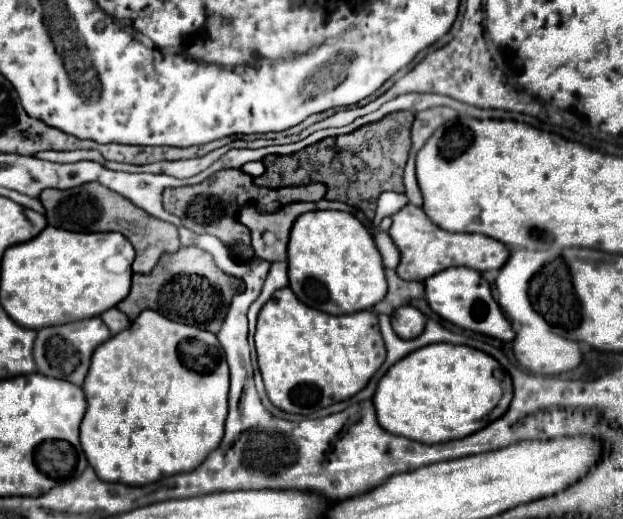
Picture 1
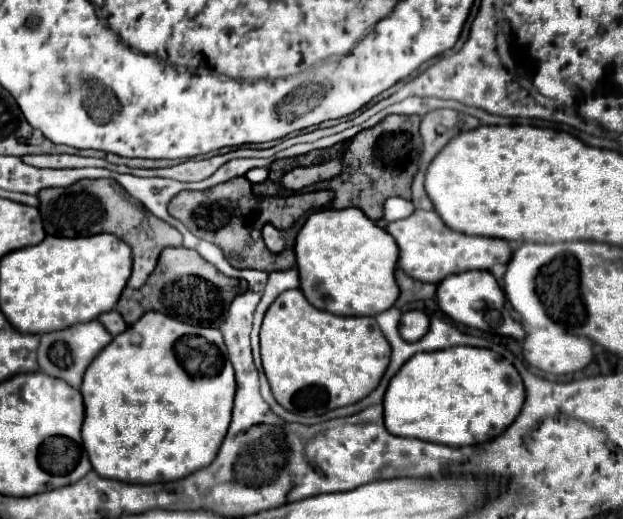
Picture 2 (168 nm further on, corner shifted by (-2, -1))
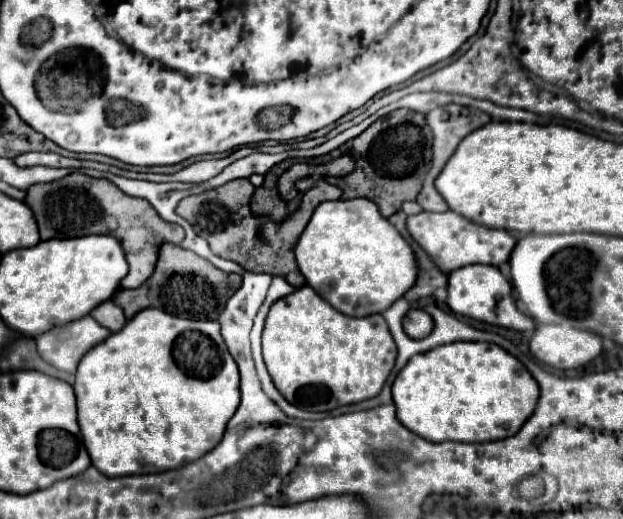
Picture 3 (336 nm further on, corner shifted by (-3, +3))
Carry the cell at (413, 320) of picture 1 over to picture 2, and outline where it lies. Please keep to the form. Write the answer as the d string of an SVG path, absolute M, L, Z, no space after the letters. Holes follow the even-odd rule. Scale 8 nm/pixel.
M406 311L402 313L402 321L400 321L400 335L404 341L418 341L424 337L424 333L428 331L428 315L422 311Z

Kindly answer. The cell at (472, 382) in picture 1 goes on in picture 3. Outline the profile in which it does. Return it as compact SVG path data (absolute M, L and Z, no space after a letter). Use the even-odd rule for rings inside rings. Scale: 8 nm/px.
M457 341L413 355L395 377L391 393L397 407L397 419L415 435L433 443L483 443L513 437L521 429L521 425L529 419L537 405L539 385L525 369L525 365L521 365L511 353L507 353L499 345L483 341Z

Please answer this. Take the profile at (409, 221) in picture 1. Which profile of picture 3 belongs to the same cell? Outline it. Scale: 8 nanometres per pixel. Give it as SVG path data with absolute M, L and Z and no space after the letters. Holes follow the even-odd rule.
M421 211L417 215L407 217L407 231L409 235L419 243L419 247L433 259L433 263L443 271L451 273L459 267L473 265L473 263L483 263L483 265L499 265L505 263L513 251L515 237L503 229L489 229L477 223L467 221L465 217L461 219L453 211L445 213L431 213L431 211Z

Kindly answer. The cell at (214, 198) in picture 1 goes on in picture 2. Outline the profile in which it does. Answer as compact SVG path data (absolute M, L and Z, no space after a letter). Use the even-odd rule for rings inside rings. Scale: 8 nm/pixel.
M236 177L226 183L216 185L210 191L182 191L178 193L168 211L174 219L182 221L198 239L206 239L224 251L226 261L238 269L258 269L258 271L286 271L296 267L296 257L292 249L282 253L270 253L260 239L260 231L266 223L276 229L290 229L304 213L310 209L326 209L334 199L334 191L310 191L296 193L290 197L254 197L250 181L246 177Z

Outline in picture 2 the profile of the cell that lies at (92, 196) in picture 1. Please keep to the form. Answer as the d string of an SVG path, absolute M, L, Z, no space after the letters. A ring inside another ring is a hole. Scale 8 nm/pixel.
M82 179L70 187L58 189L42 189L38 193L40 199L40 215L44 223L44 231L56 237L86 237L98 233L112 233L132 249L132 275L128 287L138 289L144 285L148 275L154 271L158 255L166 247L180 247L182 235L178 229L152 217L140 201L128 197L114 179Z

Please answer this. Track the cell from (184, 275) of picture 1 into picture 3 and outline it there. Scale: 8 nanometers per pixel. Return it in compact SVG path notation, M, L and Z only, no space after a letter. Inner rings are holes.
M165 243L159 249L159 261L145 285L137 289L119 289L113 295L113 301L121 305L125 317L131 319L145 307L163 309L169 315L185 317L185 319L217 319L227 305L227 299L232 296L242 284L242 276L227 274L213 267L207 259L199 257L193 251L177 247L173 243Z

